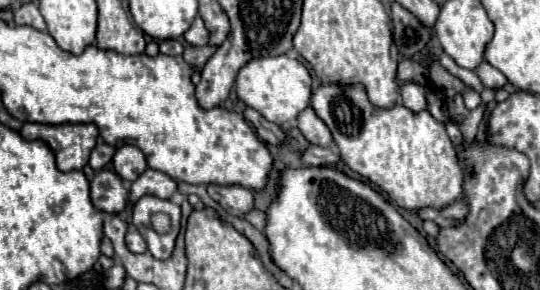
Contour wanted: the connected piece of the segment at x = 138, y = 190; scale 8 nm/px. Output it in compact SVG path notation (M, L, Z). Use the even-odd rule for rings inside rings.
M146 169L144 175L140 175L130 189L130 201L136 203L142 195L154 195L160 199L170 199L174 193L178 191L178 183L168 177L162 171L154 171L154 169Z

